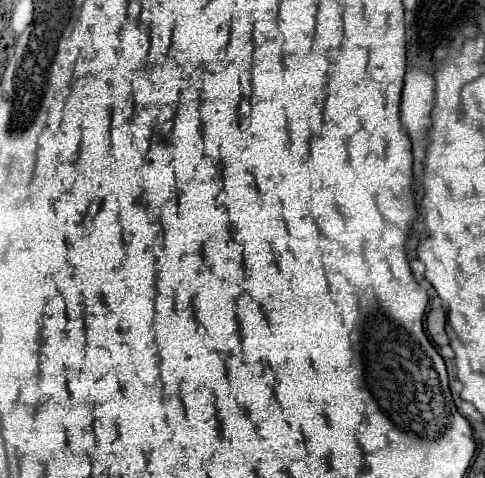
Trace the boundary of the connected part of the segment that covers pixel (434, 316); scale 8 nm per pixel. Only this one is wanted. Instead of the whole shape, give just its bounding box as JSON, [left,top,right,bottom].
[426,306,448,346]

